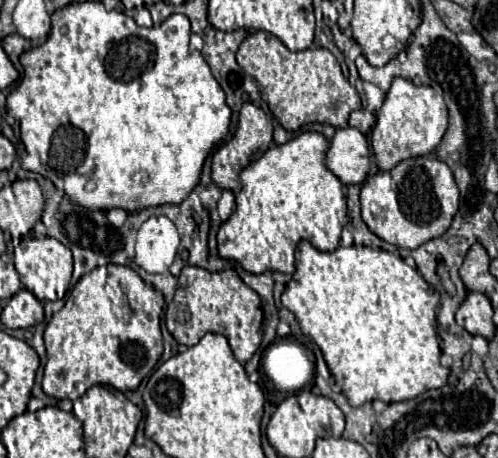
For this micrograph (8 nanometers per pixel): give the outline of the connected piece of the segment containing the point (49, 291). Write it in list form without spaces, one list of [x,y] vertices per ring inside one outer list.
[[[29,238],[15,248],[15,268],[21,276],[21,284],[31,290],[41,302],[63,299],[70,288],[73,258],[71,250],[55,238]]]

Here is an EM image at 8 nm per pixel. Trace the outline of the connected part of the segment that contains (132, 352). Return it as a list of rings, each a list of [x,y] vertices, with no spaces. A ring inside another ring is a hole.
[[[107,264],[85,274],[65,306],[53,314],[45,328],[45,346],[47,346],[47,364],[43,376],[43,390],[53,398],[77,400],[95,384],[109,384],[121,392],[135,390],[141,380],[155,368],[157,360],[163,354],[163,336],[161,336],[161,312],[163,312],[163,294],[143,282],[143,278],[129,266]]]

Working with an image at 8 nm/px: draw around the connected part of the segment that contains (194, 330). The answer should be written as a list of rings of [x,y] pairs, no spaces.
[[[185,266],[179,274],[173,302],[167,306],[165,324],[173,338],[183,346],[195,346],[207,332],[223,334],[241,364],[251,360],[263,338],[261,300],[255,290],[245,286],[235,270],[209,272],[199,266]]]

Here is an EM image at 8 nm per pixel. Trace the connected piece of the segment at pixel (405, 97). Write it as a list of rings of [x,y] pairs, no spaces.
[[[395,78],[387,98],[377,112],[377,124],[371,132],[371,148],[379,170],[391,170],[405,158],[425,156],[435,150],[447,130],[447,106],[431,86],[415,86],[411,80]]]

